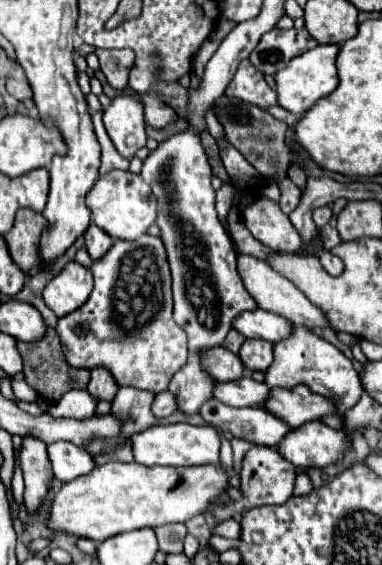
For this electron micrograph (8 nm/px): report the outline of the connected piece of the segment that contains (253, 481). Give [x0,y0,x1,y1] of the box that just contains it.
[213,447,295,521]

